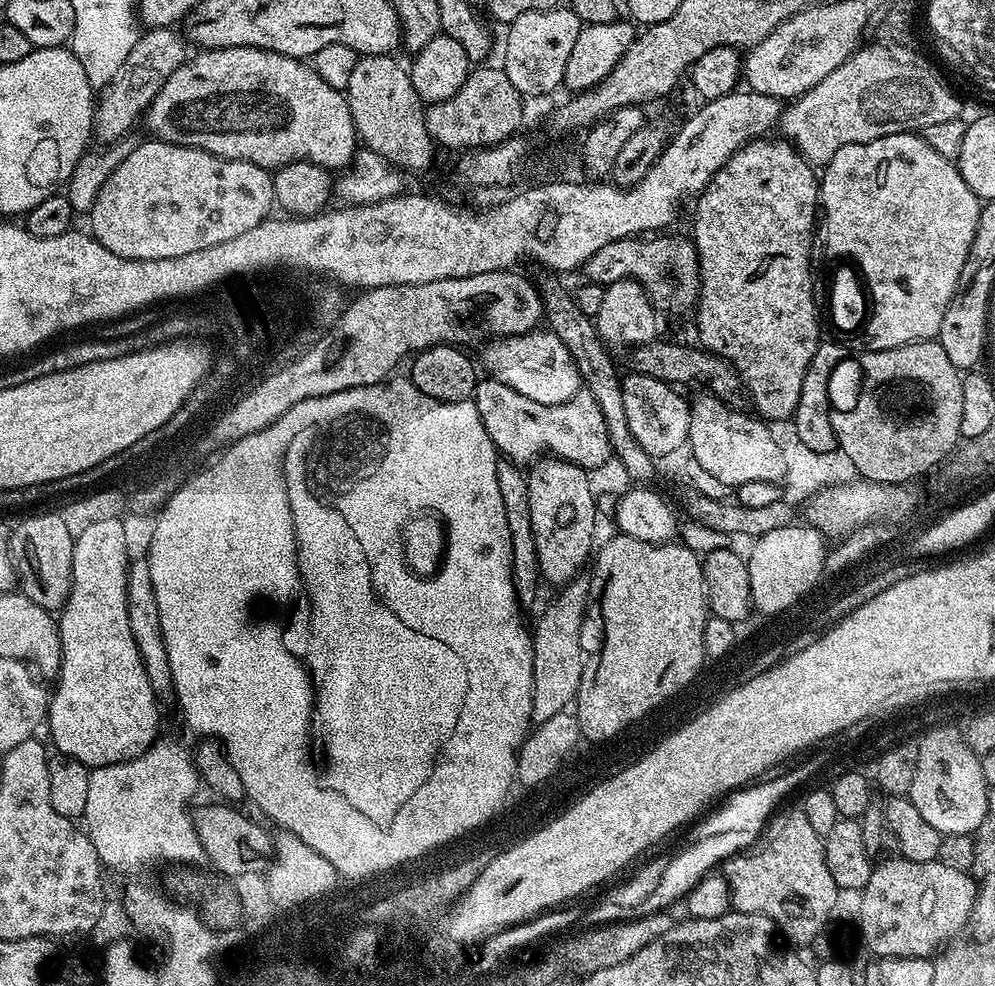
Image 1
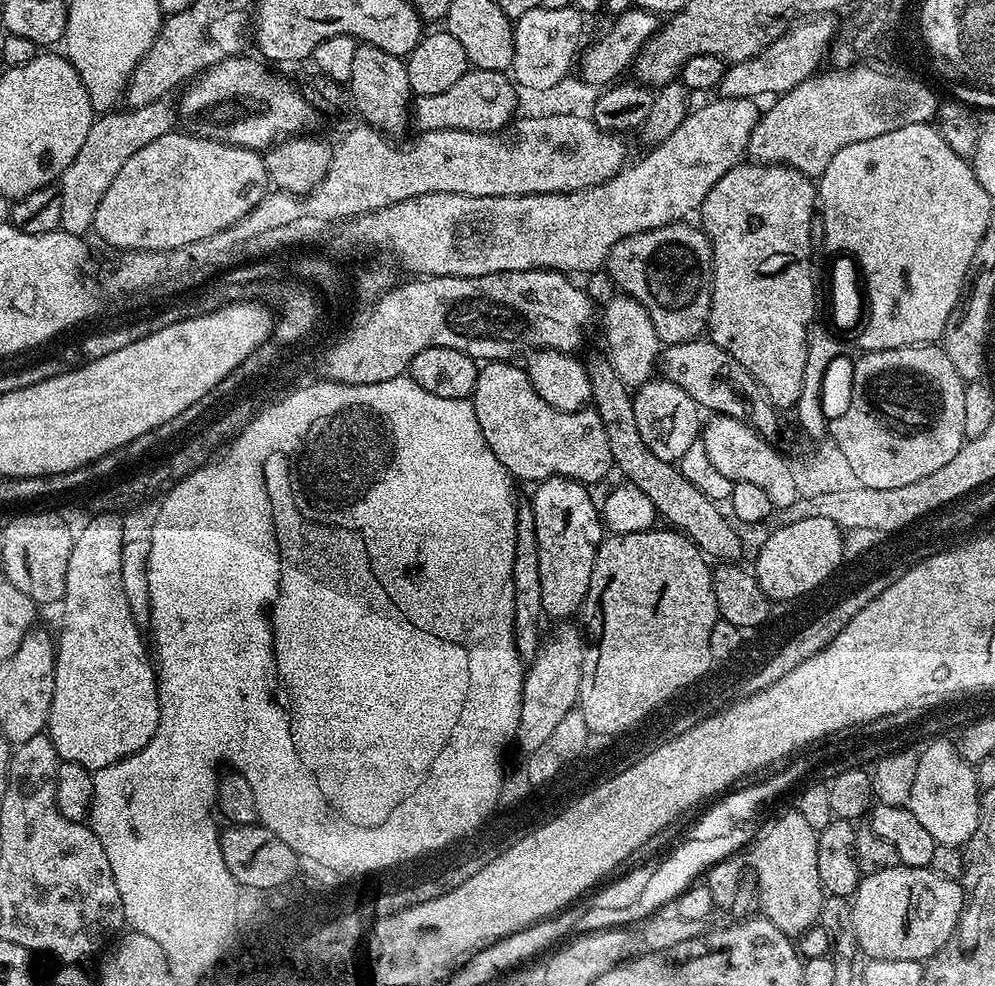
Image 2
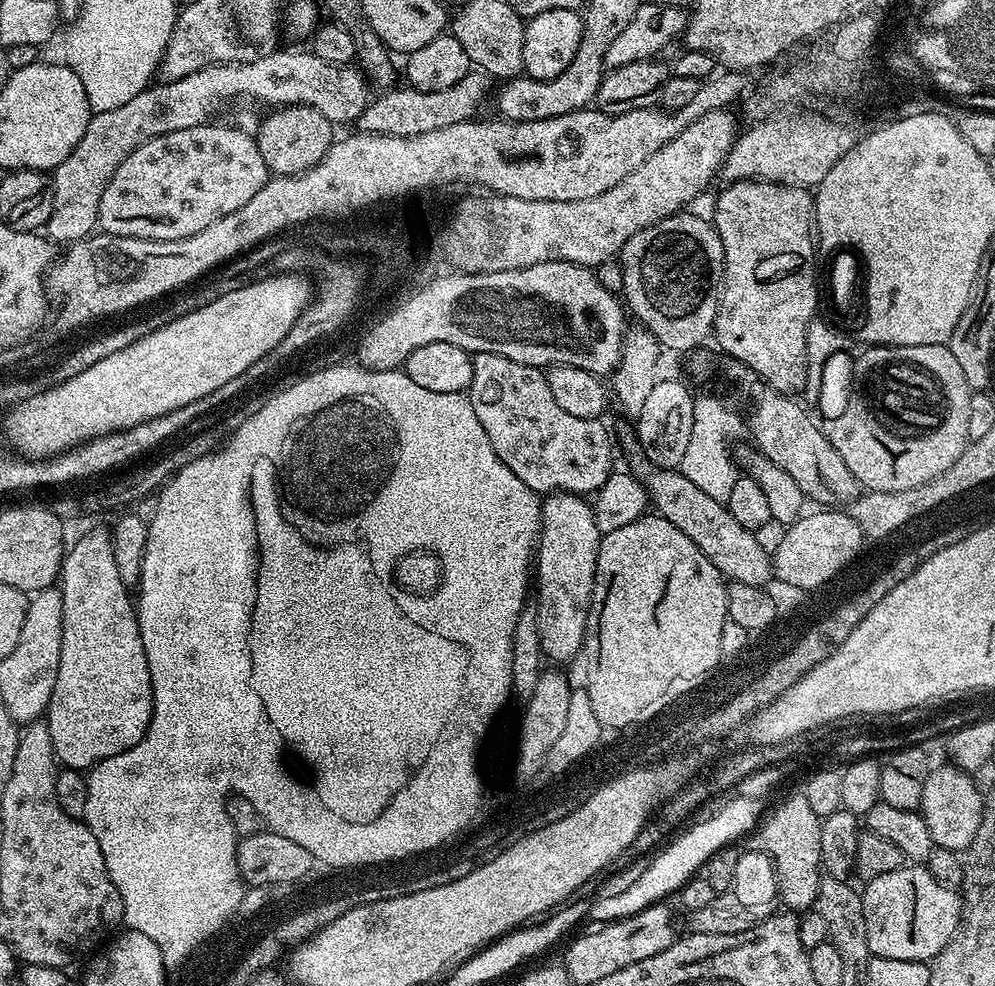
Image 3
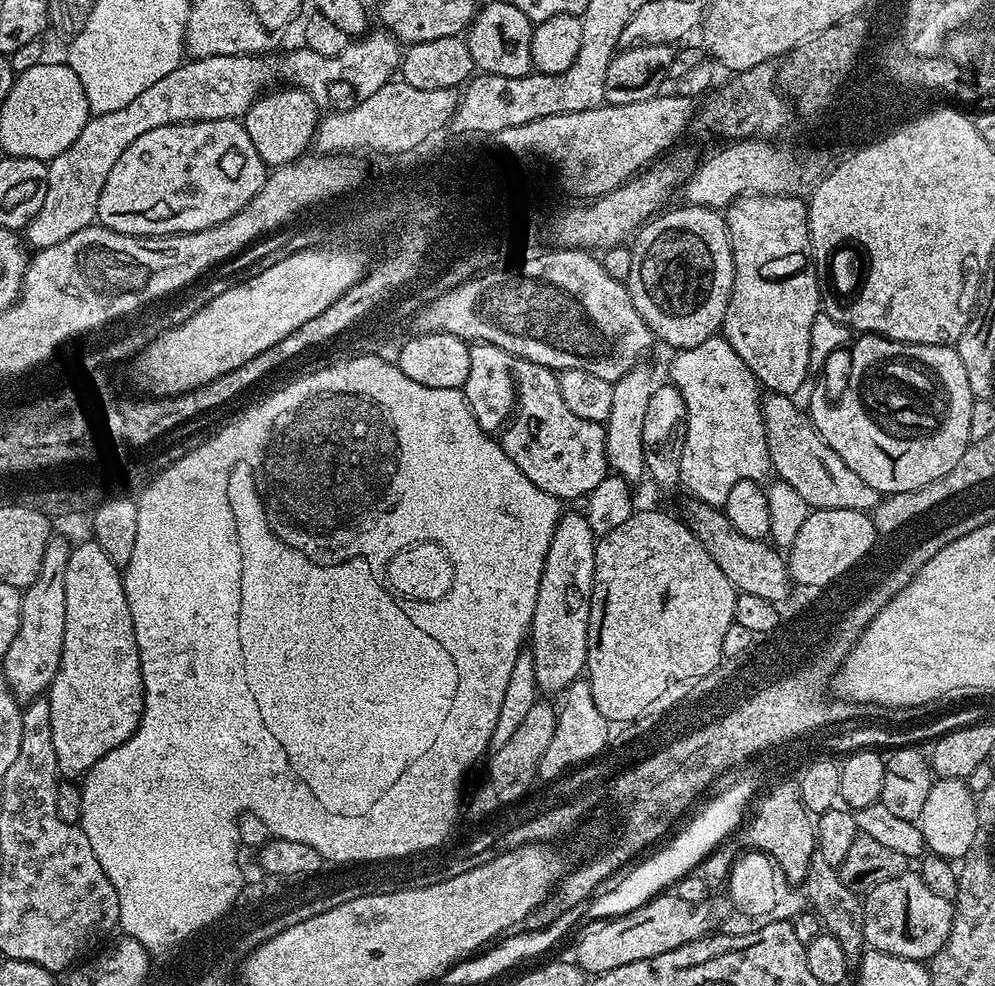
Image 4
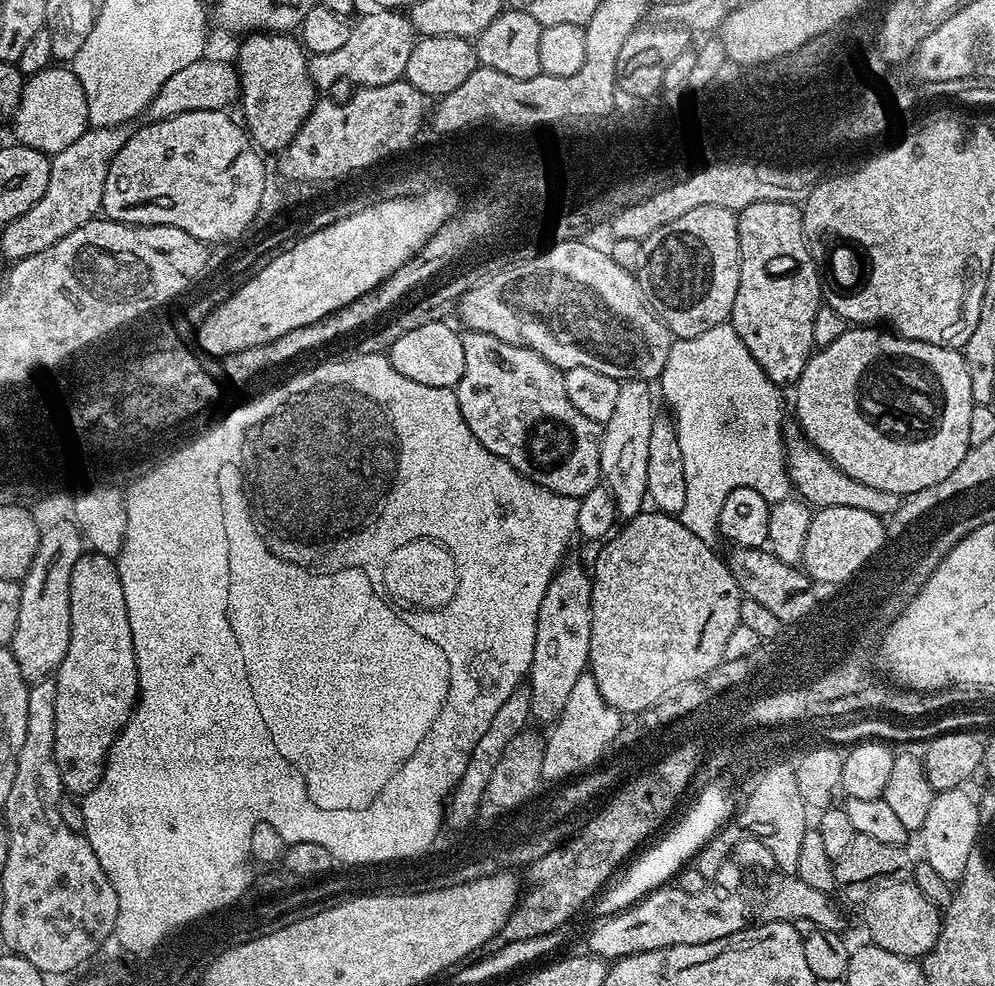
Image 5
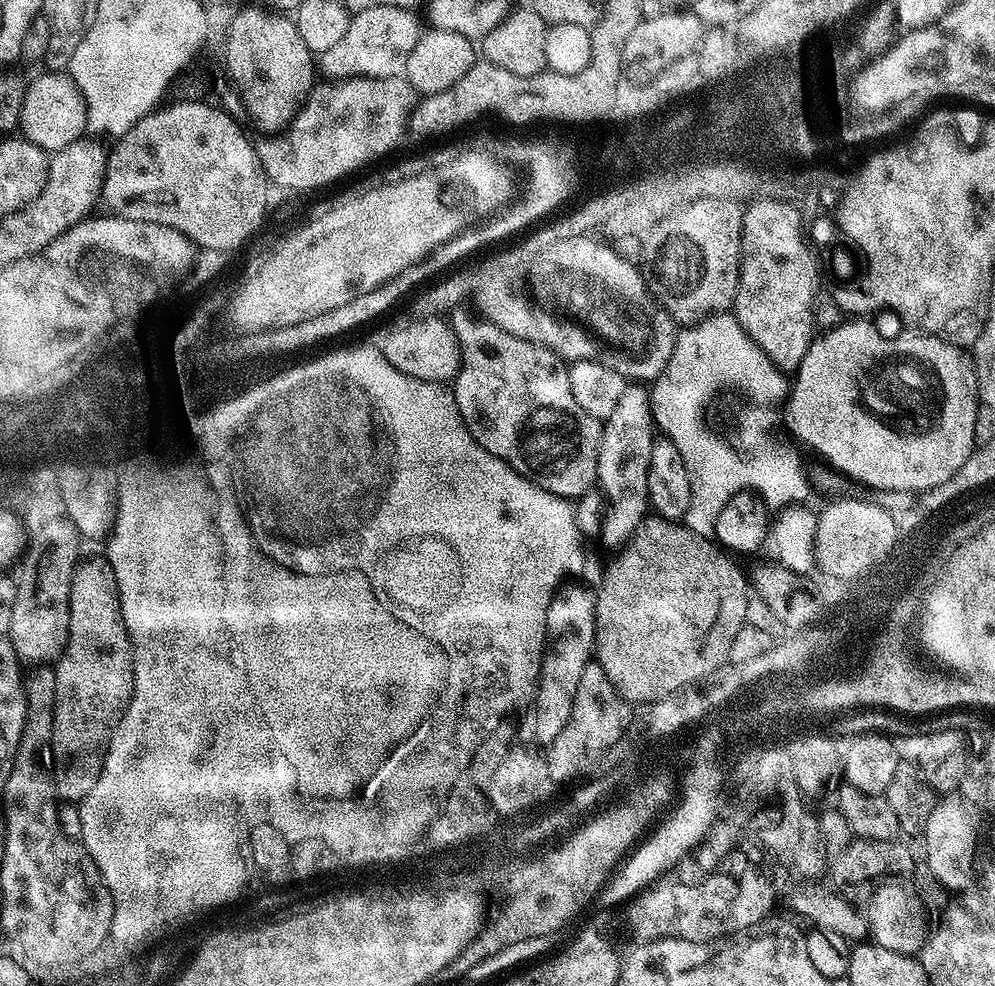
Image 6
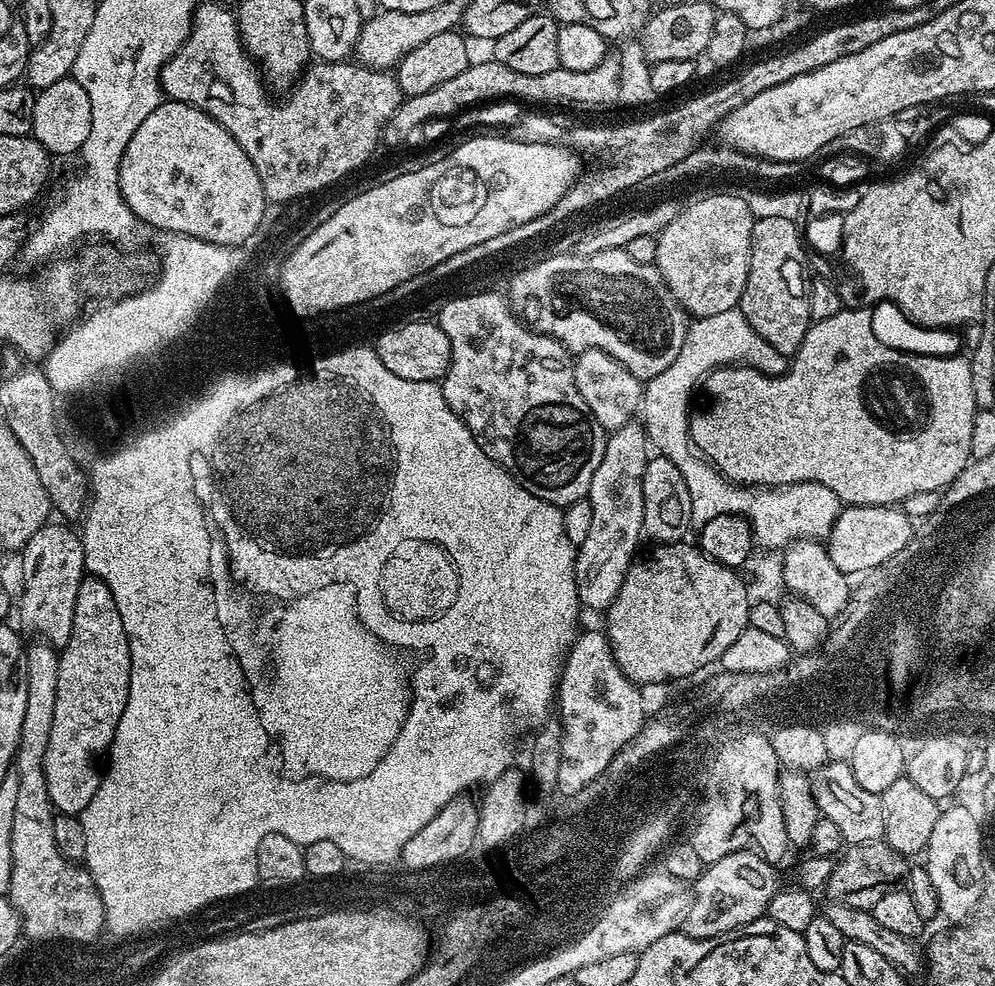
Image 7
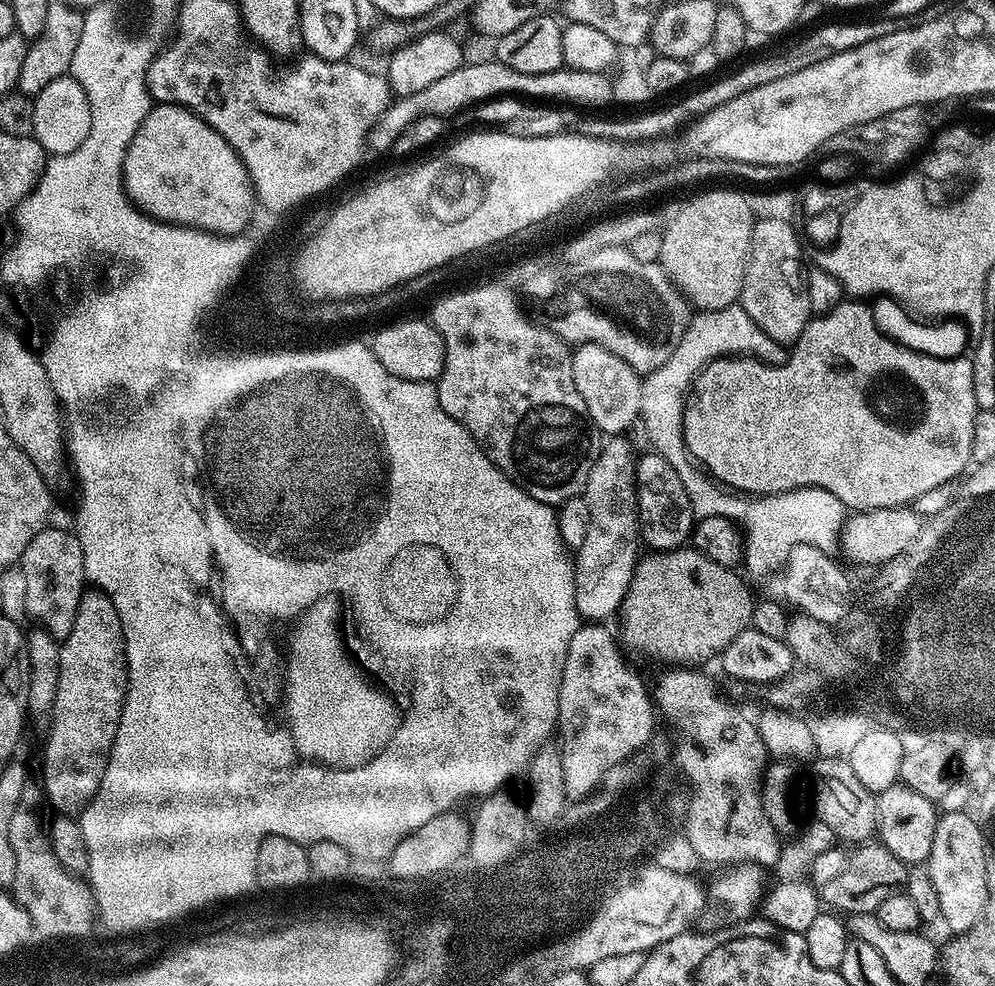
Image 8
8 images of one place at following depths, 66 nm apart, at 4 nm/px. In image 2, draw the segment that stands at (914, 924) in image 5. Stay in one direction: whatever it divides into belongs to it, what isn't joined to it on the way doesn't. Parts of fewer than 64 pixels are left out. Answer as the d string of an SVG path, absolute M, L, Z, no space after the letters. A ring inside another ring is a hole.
M895 864L893 868L878 868L861 875L860 885L851 897L856 940L861 953L873 960L918 960L926 962L956 933L966 903L966 888L959 879L939 876L931 867L911 868Z

